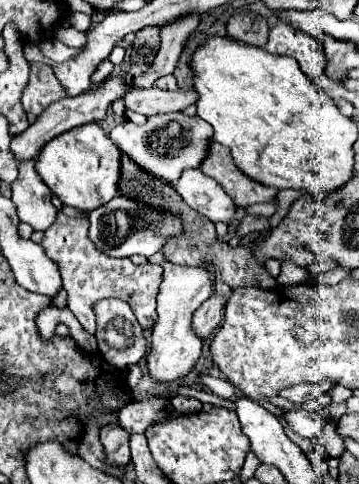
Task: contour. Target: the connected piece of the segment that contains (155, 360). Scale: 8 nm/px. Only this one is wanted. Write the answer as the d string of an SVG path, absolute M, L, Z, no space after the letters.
M163 262L163 284L157 296L157 322L153 326L153 338L151 338L151 352L147 356L149 372L159 382L169 382L183 378L201 356L203 342L199 336L195 336L195 330L191 330L191 316L193 312L213 294L215 284L211 278L211 272L207 268L195 268L195 266L181 266Z

